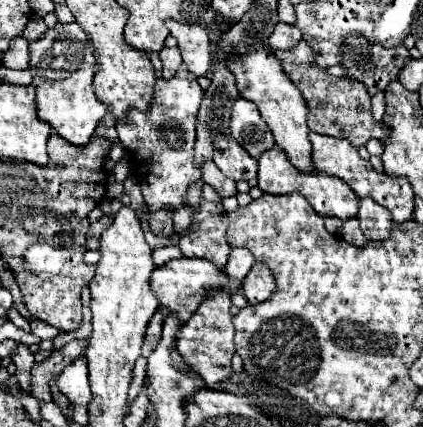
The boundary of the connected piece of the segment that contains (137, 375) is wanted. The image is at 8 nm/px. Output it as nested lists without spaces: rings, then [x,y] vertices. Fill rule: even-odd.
[[[139,357],[135,367],[133,367],[133,381],[129,387],[129,407],[135,401],[135,397],[143,391],[143,383],[145,383],[145,367],[147,367],[147,359]]]

